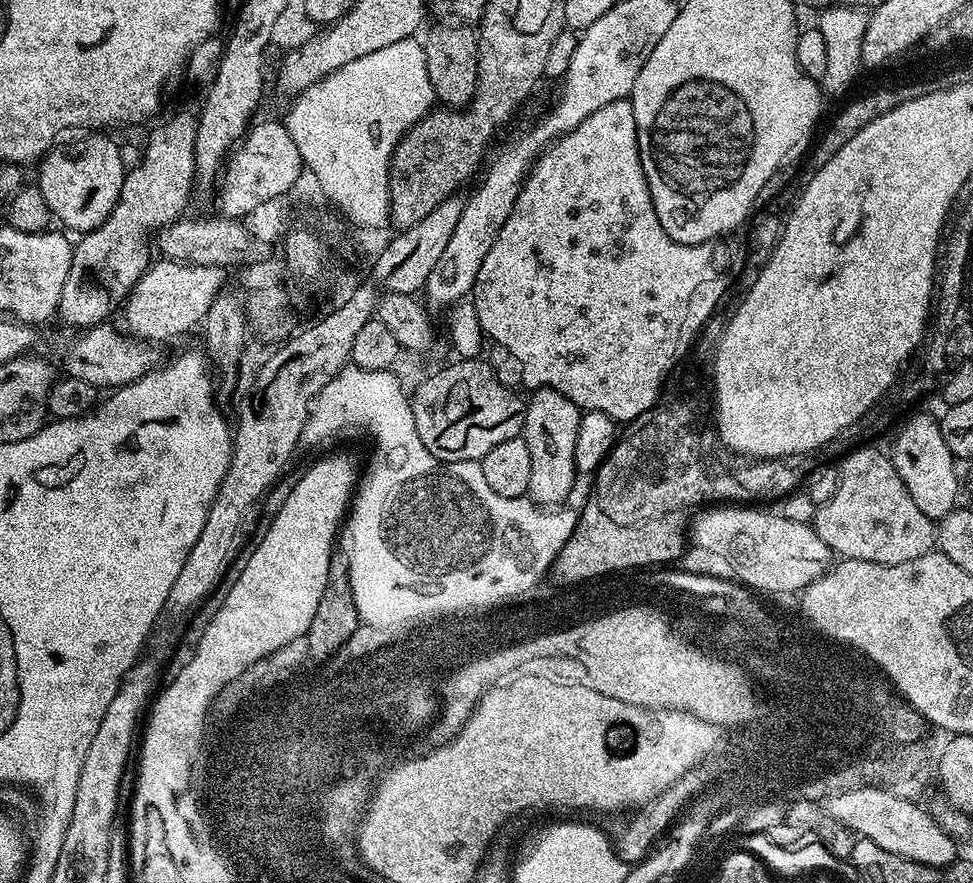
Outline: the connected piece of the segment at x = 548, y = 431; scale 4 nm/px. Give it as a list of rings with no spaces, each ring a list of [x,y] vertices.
[[[537,388],[527,397],[524,405],[524,426],[522,435],[526,442],[526,450],[530,450],[530,486],[527,495],[537,505],[560,504],[572,492],[572,483],[578,479],[576,463],[574,462],[574,442],[577,438],[578,426],[582,415],[581,409],[570,402],[562,393],[553,388]]]

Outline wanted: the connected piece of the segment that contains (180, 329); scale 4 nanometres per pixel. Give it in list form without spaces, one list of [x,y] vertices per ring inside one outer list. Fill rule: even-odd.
[[[163,258],[157,261],[157,264],[156,261],[149,263],[142,278],[138,278],[122,304],[123,327],[131,335],[149,342],[168,340],[171,336],[180,336],[190,331],[195,324],[197,327],[210,310],[214,298],[225,287],[225,269],[219,264],[200,266]]]

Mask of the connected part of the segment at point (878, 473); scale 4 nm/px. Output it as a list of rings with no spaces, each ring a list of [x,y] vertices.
[[[857,447],[839,461],[838,490],[816,510],[818,538],[837,557],[879,564],[910,562],[910,558],[933,551],[934,521],[918,510],[891,459],[868,447]]]

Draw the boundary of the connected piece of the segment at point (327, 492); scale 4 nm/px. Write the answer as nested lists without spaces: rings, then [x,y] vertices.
[[[332,452],[329,456],[314,461],[297,478],[296,485],[289,490],[288,497],[281,502],[276,517],[269,522],[264,537],[257,542],[256,549],[249,554],[244,569],[237,574],[236,581],[226,588],[222,606],[218,606],[215,614],[209,616],[208,624],[204,627],[202,638],[196,643],[190,662],[186,662],[186,666],[175,669],[176,677],[168,685],[165,683],[159,689],[155,699],[151,701],[150,711],[146,716],[148,729],[145,732],[143,729],[142,732],[144,745],[141,748],[139,745],[138,748],[140,777],[134,785],[135,791],[157,794],[156,798],[159,801],[163,804],[167,803],[170,786],[176,784],[176,777],[184,775],[188,765],[188,760],[184,756],[185,751],[197,749],[204,743],[206,721],[203,715],[211,709],[216,696],[252,663],[286,647],[295,639],[306,636],[326,587],[327,572],[330,570],[330,560],[336,544],[334,543],[336,531],[339,528],[341,531],[342,521],[349,511],[350,501],[353,499],[357,484],[356,460],[348,452]]]

